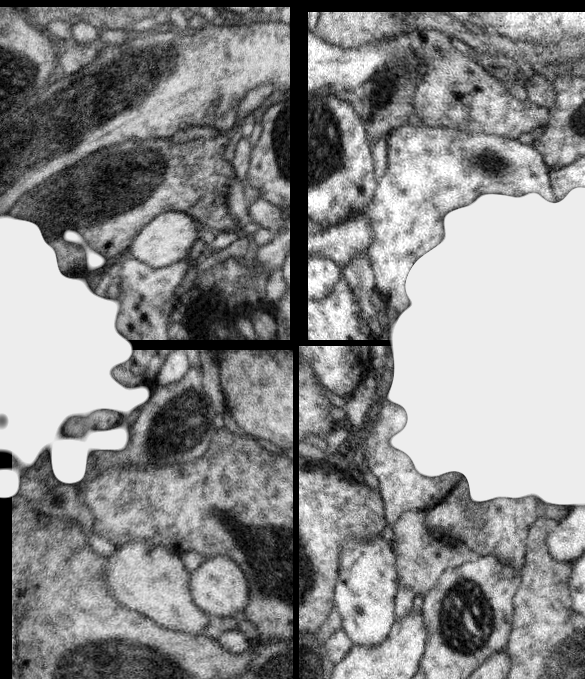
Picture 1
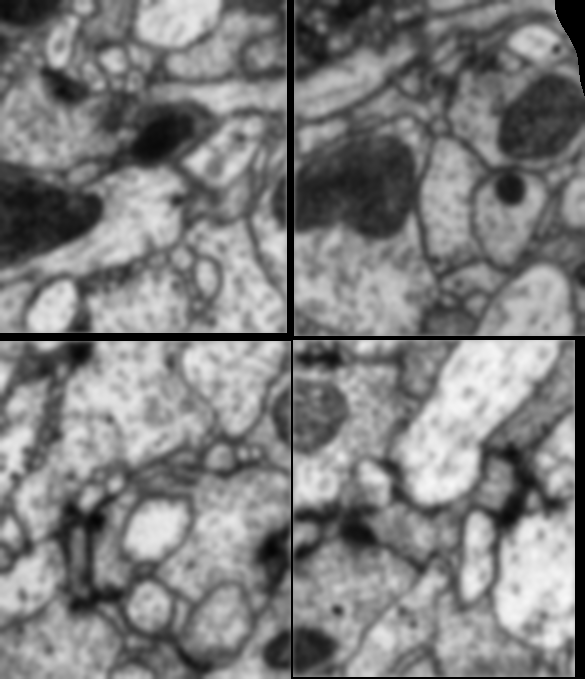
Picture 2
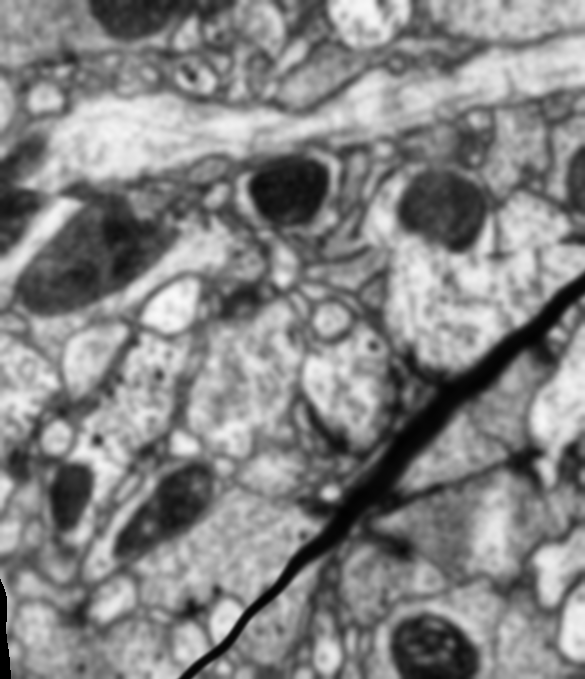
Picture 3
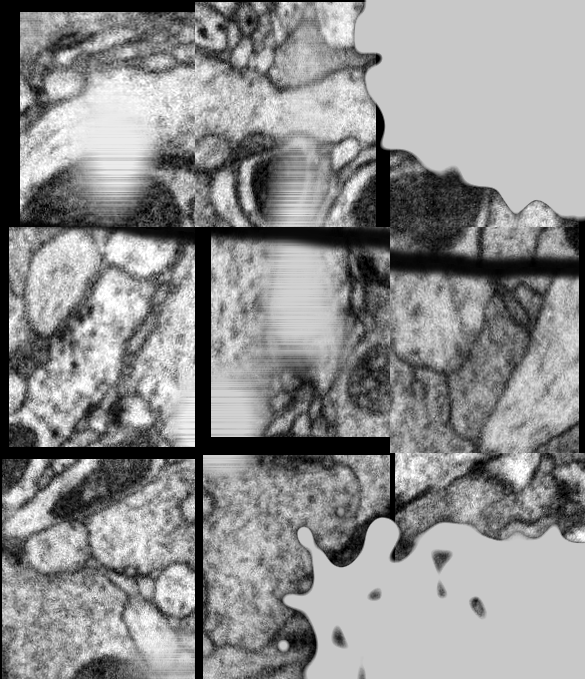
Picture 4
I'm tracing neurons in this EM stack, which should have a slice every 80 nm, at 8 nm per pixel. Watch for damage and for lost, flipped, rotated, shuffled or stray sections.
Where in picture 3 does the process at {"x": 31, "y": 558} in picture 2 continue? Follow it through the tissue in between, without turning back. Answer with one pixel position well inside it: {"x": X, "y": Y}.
{"x": 118, "y": 598}

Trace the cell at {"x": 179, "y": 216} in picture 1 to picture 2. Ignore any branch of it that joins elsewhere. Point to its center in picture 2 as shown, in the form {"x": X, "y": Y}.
{"x": 55, "y": 309}

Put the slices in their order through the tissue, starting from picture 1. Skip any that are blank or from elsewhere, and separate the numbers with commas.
1, 3, 4, 2

